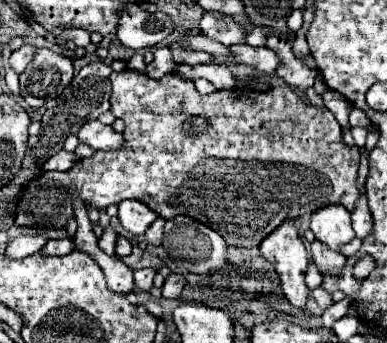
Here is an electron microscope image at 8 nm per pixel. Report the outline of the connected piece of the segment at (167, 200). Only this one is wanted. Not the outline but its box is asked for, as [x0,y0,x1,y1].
[16,70,360,248]

